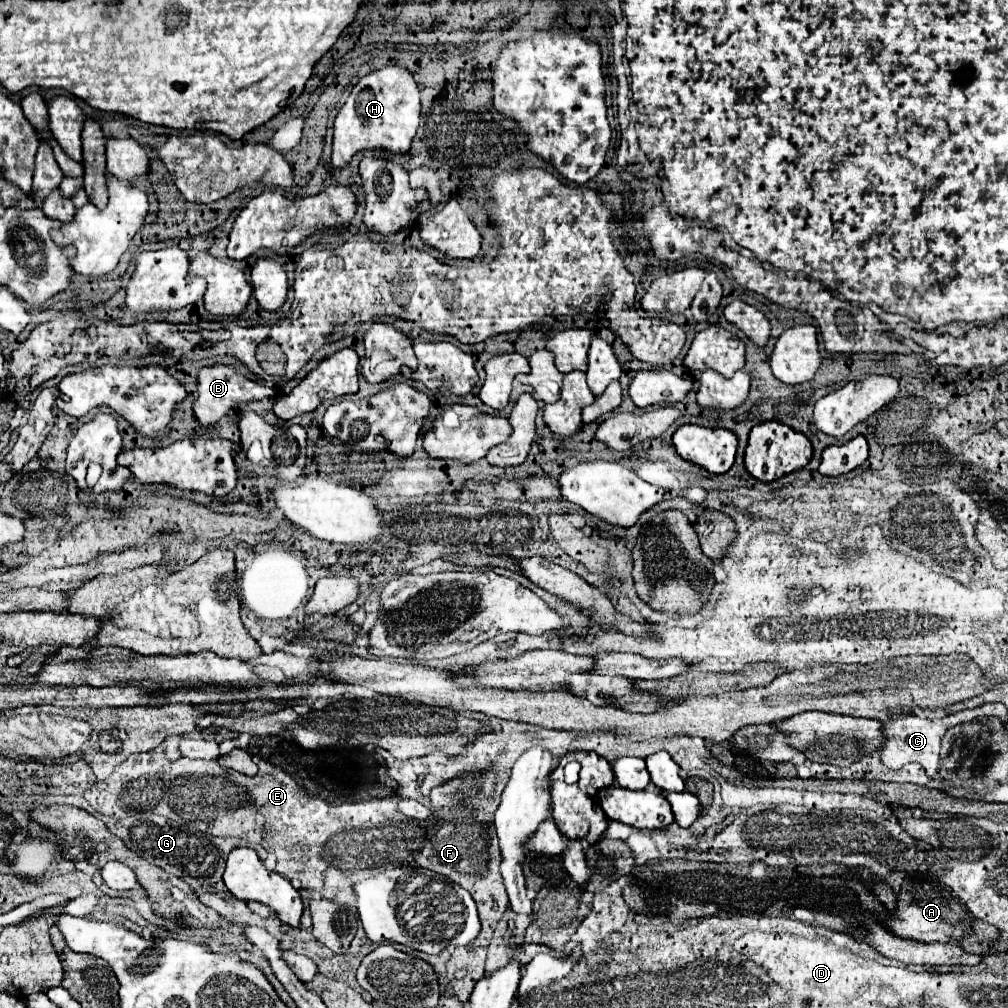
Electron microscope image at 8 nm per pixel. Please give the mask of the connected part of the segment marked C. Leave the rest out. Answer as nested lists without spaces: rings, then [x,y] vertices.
[[[962,710],[962,712],[950,714],[942,720],[928,720],[928,718],[920,718],[916,714],[908,714],[908,716],[896,716],[896,718],[892,718],[892,722],[884,722],[886,744],[880,750],[880,758],[882,758],[884,766],[898,770],[904,764],[918,762],[926,770],[926,774],[928,774],[928,770],[936,772],[938,760],[940,760],[940,740],[948,728],[954,728],[956,724],[962,724],[962,722],[970,722],[970,720],[966,720],[966,712],[968,710]]]

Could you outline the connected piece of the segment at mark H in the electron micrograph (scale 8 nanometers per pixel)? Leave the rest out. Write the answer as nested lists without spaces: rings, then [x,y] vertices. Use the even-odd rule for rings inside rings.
[[[386,64],[358,80],[346,104],[334,120],[332,166],[340,168],[364,148],[388,148],[392,152],[408,152],[420,118],[420,94],[412,72],[404,66]]]

